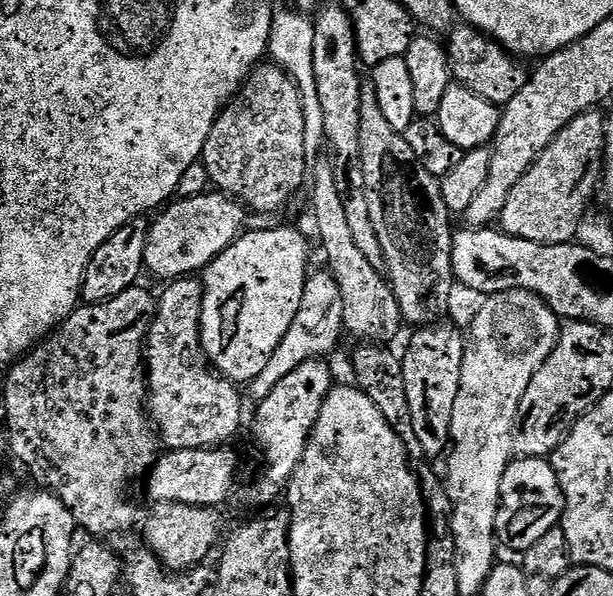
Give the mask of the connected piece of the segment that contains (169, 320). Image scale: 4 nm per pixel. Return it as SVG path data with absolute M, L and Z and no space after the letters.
M189 275L169 285L172 286L164 294L159 294L156 315L151 318L146 338L146 409L151 424L169 450L227 446L240 429L244 405L236 390L239 388L227 377L213 372L204 355L200 340L203 284Z

